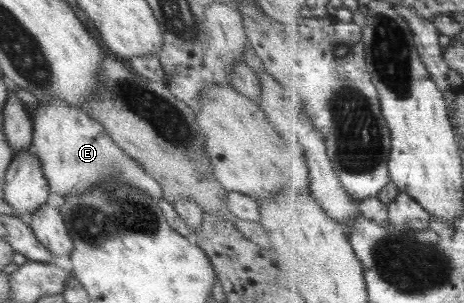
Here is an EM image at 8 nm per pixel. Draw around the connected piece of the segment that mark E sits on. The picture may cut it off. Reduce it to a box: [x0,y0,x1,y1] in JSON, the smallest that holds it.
[29,100,162,200]

